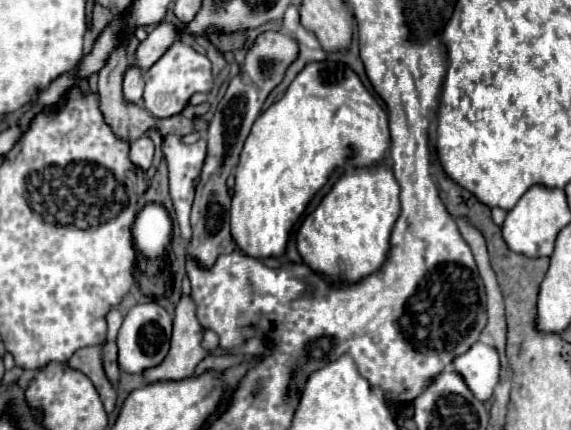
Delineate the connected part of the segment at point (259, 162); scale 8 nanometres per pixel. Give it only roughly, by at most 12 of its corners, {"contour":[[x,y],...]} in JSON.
{"contour":[[307,64],[253,124],[229,210],[251,258],[339,166],[379,164],[385,110],[345,64]]}

